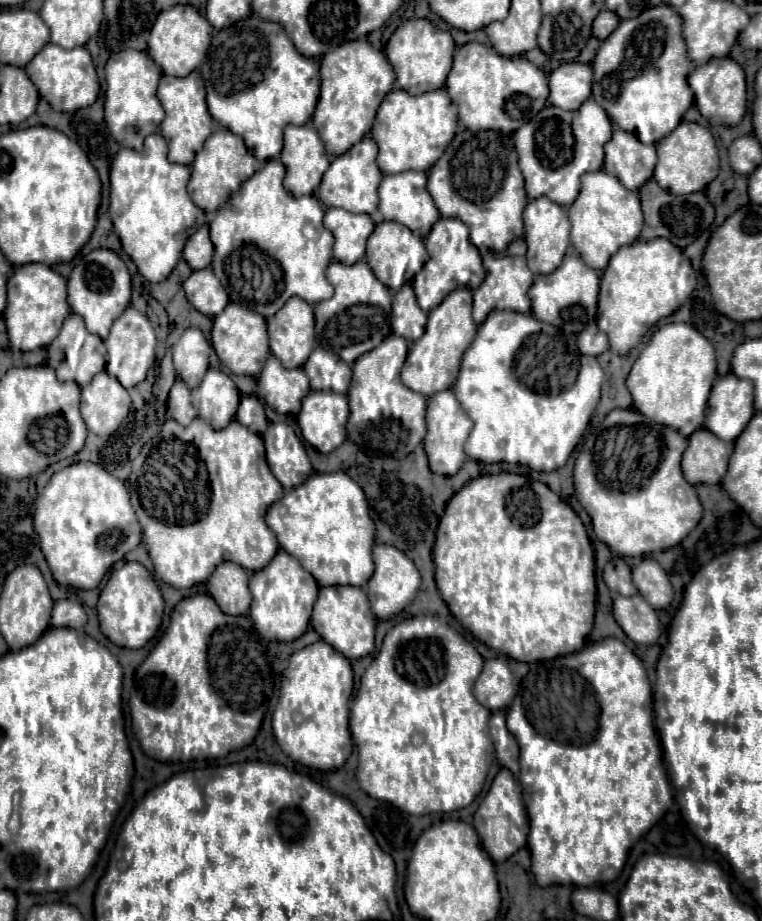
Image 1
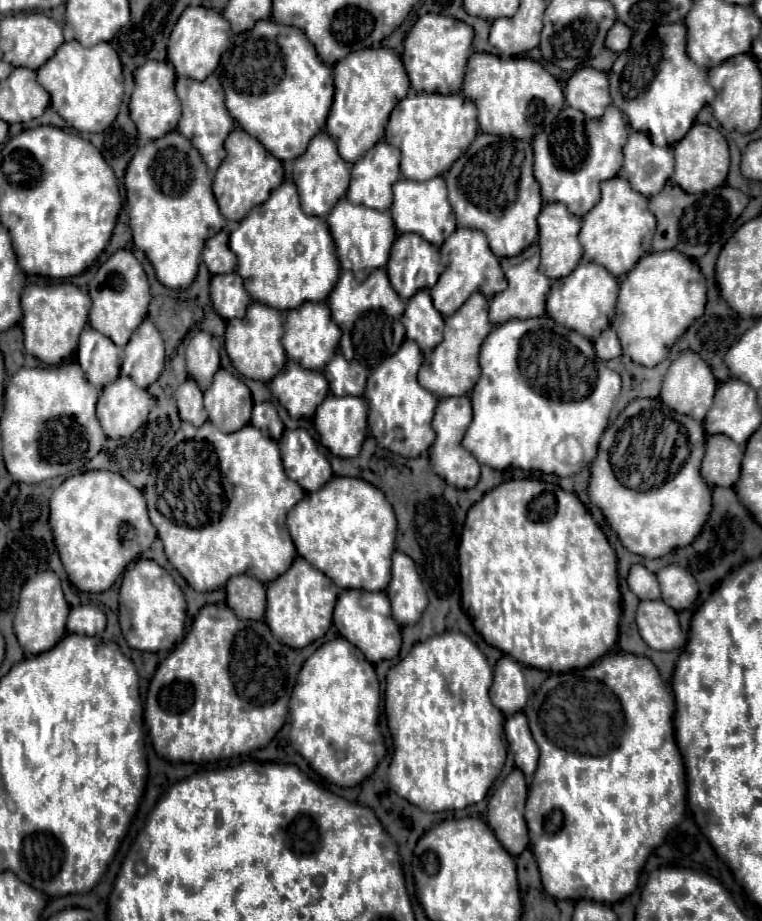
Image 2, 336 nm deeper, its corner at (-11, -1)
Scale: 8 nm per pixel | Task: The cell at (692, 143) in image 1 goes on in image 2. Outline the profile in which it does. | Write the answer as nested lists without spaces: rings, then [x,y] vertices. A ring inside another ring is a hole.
[[[695,123],[689,129],[689,133],[673,147],[673,153],[675,153],[675,173],[671,181],[677,183],[683,191],[703,193],[725,185],[727,171],[729,171],[729,149],[725,137],[717,129]]]

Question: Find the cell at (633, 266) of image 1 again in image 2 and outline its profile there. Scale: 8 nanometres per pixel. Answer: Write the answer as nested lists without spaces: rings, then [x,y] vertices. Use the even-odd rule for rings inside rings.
[[[671,249],[643,255],[635,269],[620,282],[619,297],[611,327],[617,333],[623,351],[633,363],[655,367],[667,355],[671,345],[685,333],[685,329],[703,313],[705,305],[705,277],[697,263],[683,253]]]

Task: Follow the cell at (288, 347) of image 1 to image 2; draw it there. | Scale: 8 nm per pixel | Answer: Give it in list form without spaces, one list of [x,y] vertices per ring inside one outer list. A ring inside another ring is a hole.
[[[307,301],[307,305],[301,305],[299,309],[291,309],[287,313],[283,347],[289,359],[299,361],[299,365],[303,365],[305,369],[321,371],[327,365],[327,361],[337,353],[337,345],[339,345],[339,327],[331,321],[327,303]]]

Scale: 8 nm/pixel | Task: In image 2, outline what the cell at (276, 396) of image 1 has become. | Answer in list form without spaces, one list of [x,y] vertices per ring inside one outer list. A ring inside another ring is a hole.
[[[287,361],[283,371],[269,383],[273,397],[289,411],[291,417],[313,417],[315,409],[327,397],[327,379],[319,371],[303,369],[295,361]]]

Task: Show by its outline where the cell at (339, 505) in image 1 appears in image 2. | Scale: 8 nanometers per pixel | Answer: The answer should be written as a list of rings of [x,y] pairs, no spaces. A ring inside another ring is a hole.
[[[333,477],[323,489],[307,493],[289,513],[287,527],[295,543],[297,553],[307,559],[315,569],[325,573],[341,589],[365,589],[365,591],[383,591],[391,579],[391,555],[395,551],[395,513],[387,497],[375,485],[355,479],[355,477]]]

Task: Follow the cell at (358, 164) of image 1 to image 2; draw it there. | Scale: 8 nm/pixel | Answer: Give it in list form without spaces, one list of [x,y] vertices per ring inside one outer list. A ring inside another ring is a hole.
[[[379,141],[369,149],[351,169],[347,199],[355,205],[387,211],[393,201],[391,187],[401,177],[399,157],[399,149],[391,147],[387,141]]]

